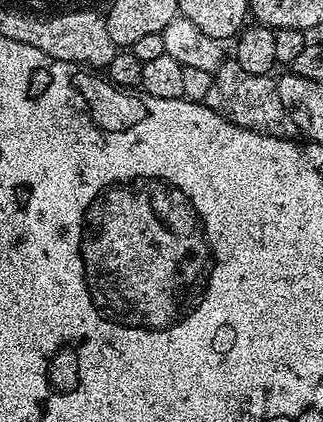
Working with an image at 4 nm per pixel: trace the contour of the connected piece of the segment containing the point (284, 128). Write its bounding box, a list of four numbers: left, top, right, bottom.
[204,61,298,139]

